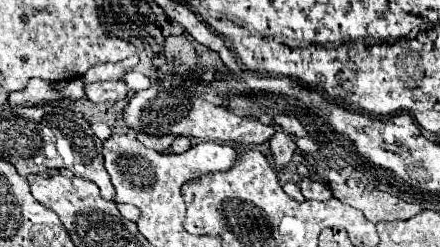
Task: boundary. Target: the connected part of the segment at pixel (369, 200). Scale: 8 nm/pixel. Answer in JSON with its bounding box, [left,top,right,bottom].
[328,182,424,222]

